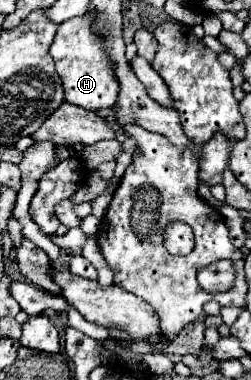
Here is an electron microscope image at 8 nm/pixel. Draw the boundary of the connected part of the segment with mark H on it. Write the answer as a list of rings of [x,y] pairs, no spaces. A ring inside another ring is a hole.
[[[90,16],[62,22],[50,46],[50,56],[54,58],[56,72],[62,78],[64,100],[68,104],[98,112],[102,108],[114,106],[118,96],[118,82],[114,76],[114,64],[108,60],[108,54],[102,48],[102,38],[90,30],[90,22]]]

